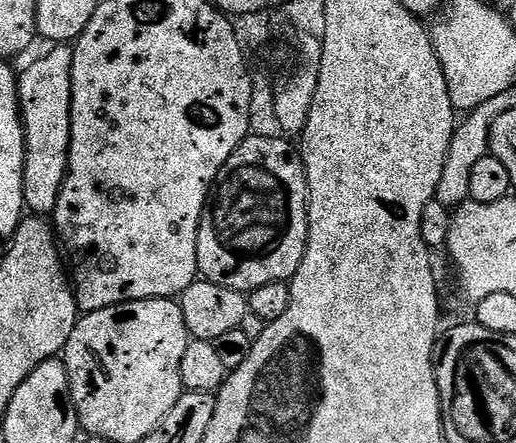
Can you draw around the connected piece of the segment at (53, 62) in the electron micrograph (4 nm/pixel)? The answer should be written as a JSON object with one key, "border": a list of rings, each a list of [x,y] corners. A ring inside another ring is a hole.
{"border":[[[57,44],[47,54],[33,61],[18,75],[17,101],[21,110],[21,124],[24,130],[23,196],[25,210],[33,216],[52,215],[57,207],[59,192],[69,173],[70,150],[70,108],[71,108],[71,68],[73,49],[67,44]]]}

